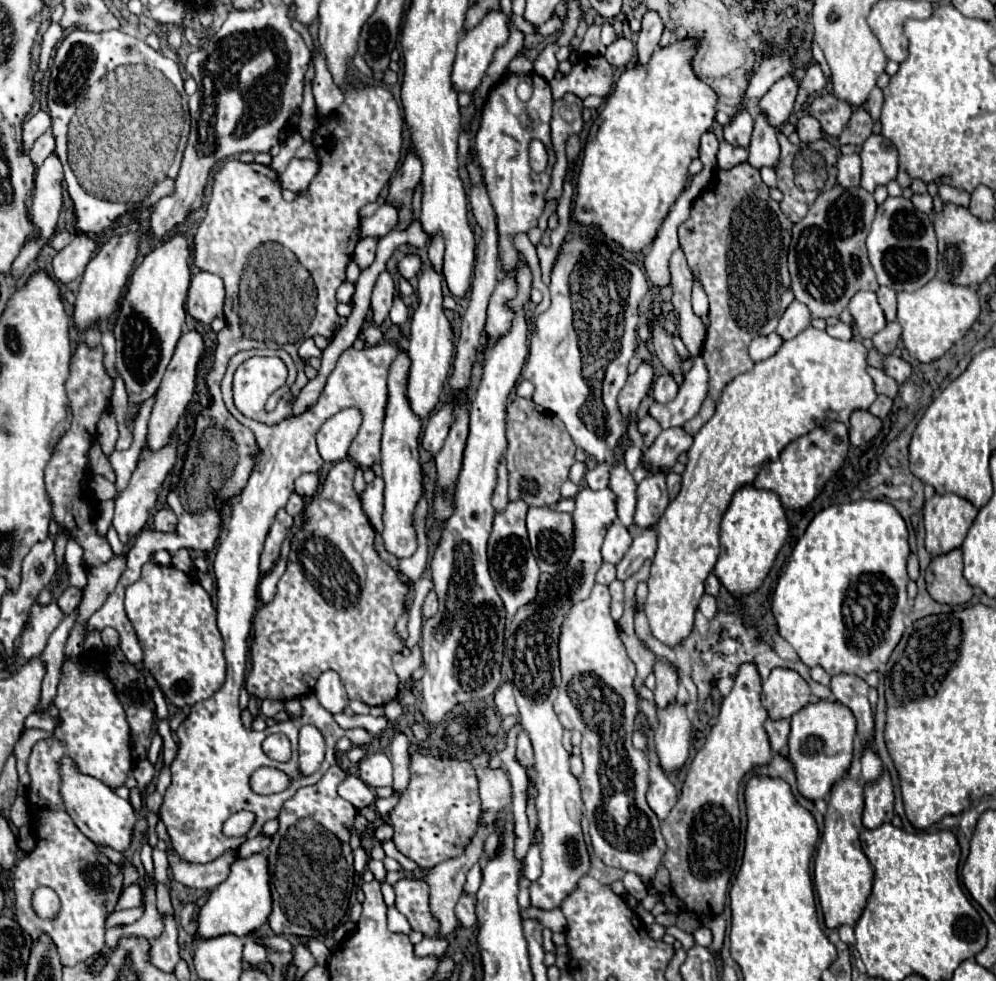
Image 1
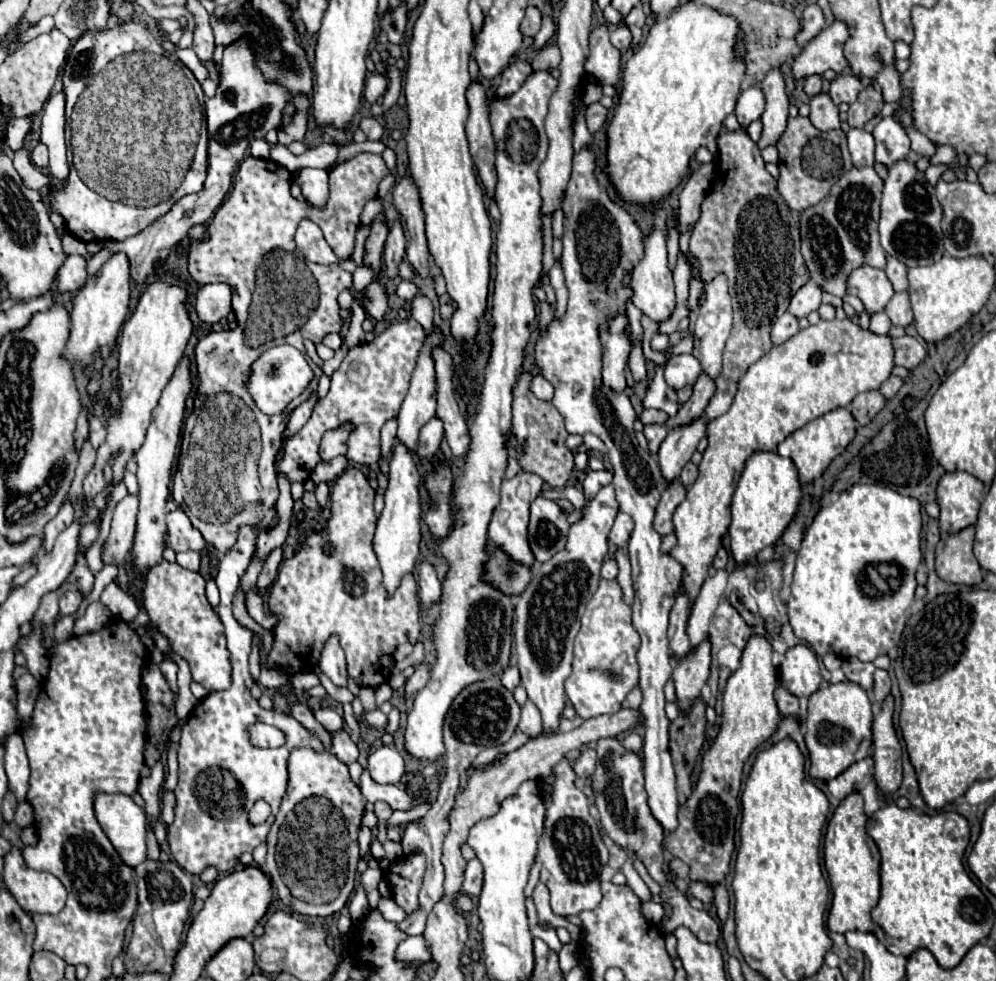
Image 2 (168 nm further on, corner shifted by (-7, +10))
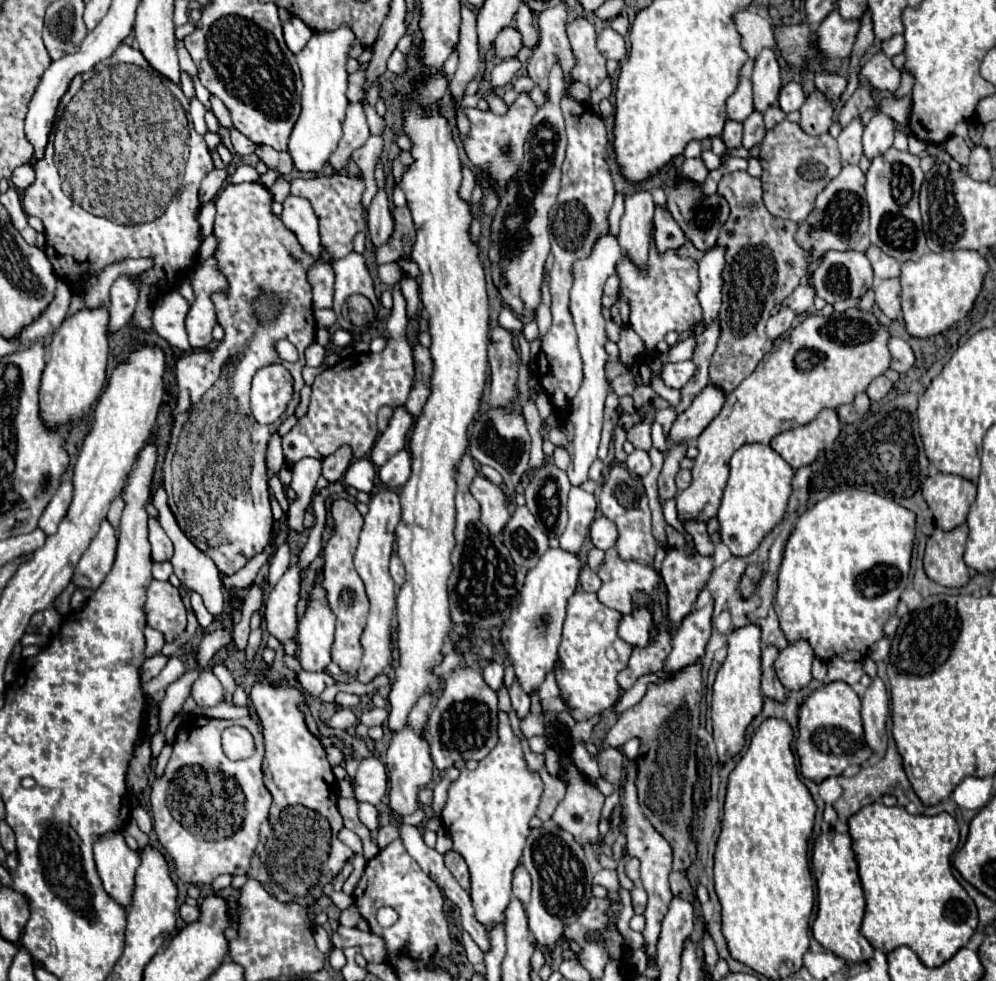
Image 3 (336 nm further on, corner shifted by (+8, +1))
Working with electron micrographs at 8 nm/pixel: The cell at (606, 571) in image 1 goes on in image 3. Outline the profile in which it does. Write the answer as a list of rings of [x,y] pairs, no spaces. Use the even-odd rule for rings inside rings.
[[[583,567],[581,575],[579,575],[579,581],[581,581],[581,589],[583,589],[583,591],[591,591],[591,593],[595,593],[595,591],[599,591],[599,587],[601,587],[601,579],[599,579],[599,575],[593,573],[589,567]]]

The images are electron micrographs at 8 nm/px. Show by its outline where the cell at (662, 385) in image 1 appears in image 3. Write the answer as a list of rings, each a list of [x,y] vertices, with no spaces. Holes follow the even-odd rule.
[[[683,361],[683,363],[665,363],[663,365],[663,381],[667,387],[681,389],[691,375],[695,373],[693,361]]]

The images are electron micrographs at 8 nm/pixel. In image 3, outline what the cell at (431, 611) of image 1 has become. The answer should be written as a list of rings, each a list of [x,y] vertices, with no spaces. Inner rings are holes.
[[[397,555],[391,557],[391,577],[393,577],[393,581],[395,581],[397,587],[401,587],[405,583],[405,569],[403,569],[401,559]]]

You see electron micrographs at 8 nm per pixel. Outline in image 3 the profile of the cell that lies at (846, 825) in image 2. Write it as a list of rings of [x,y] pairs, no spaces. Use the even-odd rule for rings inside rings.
[[[827,829],[819,835],[813,845],[811,869],[817,881],[817,917],[813,921],[813,937],[837,957],[845,961],[867,961],[873,955],[873,947],[861,935],[861,919],[865,913],[865,897],[859,879],[857,859],[851,847],[849,833],[839,833],[835,829]]]

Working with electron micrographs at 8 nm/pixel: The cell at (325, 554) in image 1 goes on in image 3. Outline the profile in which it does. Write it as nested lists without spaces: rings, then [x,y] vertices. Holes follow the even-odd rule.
[[[333,499],[331,503],[331,517],[333,517],[333,533],[329,537],[329,541],[323,547],[323,573],[321,573],[321,585],[327,593],[327,601],[329,607],[333,609],[335,617],[337,617],[337,629],[335,629],[335,643],[333,643],[333,653],[331,659],[341,667],[343,673],[347,675],[355,675],[359,665],[361,665],[361,657],[363,657],[363,649],[361,649],[361,633],[365,629],[365,619],[367,619],[367,595],[365,595],[365,587],[361,577],[357,575],[355,567],[353,567],[353,553],[357,547],[357,539],[359,539],[359,531],[363,527],[363,515],[357,511],[357,507],[347,501],[347,499]]]

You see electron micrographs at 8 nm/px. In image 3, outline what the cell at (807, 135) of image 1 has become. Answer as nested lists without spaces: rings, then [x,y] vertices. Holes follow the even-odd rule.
[[[813,91],[811,95],[807,95],[799,113],[799,125],[809,135],[823,135],[829,131],[829,125],[833,123],[833,107],[821,91]]]

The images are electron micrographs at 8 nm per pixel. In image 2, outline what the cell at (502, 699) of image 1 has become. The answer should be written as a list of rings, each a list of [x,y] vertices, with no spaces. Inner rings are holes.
[[[508,666],[502,674],[502,684],[508,688],[508,690],[514,690],[518,684],[520,684],[520,672],[518,672],[518,666]]]

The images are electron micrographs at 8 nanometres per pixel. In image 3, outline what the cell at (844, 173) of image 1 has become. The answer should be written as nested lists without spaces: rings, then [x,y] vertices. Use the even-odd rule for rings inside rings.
[[[853,119],[837,137],[839,143],[839,153],[843,163],[849,165],[859,165],[859,159],[863,157],[863,147],[861,147],[861,135],[863,135],[863,125],[861,119]]]

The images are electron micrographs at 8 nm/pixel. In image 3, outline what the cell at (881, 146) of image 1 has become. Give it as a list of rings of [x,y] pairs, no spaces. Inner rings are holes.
[[[883,113],[873,115],[873,119],[869,121],[863,133],[865,157],[873,161],[873,157],[879,157],[891,145],[893,145],[893,121]]]

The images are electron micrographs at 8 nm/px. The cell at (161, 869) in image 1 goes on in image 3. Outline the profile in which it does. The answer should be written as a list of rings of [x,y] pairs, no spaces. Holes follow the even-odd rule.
[[[142,806],[133,808],[131,812],[131,817],[133,819],[136,819],[139,828],[143,830],[144,833],[149,834],[152,831],[152,818]]]

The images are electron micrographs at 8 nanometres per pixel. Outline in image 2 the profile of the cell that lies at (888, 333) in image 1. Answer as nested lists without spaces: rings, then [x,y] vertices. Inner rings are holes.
[[[896,292],[890,298],[890,302],[886,304],[886,312],[888,312],[892,324],[910,326],[910,322],[912,322],[912,306],[910,306],[908,292]]]

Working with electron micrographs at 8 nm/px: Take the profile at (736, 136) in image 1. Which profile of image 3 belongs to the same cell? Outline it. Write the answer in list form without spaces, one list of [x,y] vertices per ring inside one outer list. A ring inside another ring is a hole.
[[[741,79],[737,85],[737,91],[727,99],[727,119],[743,123],[745,117],[753,113],[753,93],[751,93],[751,81]]]

